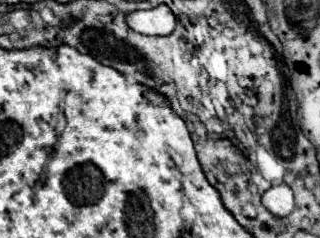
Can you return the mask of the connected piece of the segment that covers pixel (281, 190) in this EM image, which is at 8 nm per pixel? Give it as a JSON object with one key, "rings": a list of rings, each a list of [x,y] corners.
{"rings":[[[274,185],[262,195],[262,205],[274,215],[274,217],[288,217],[294,209],[294,195],[288,185]]]}

